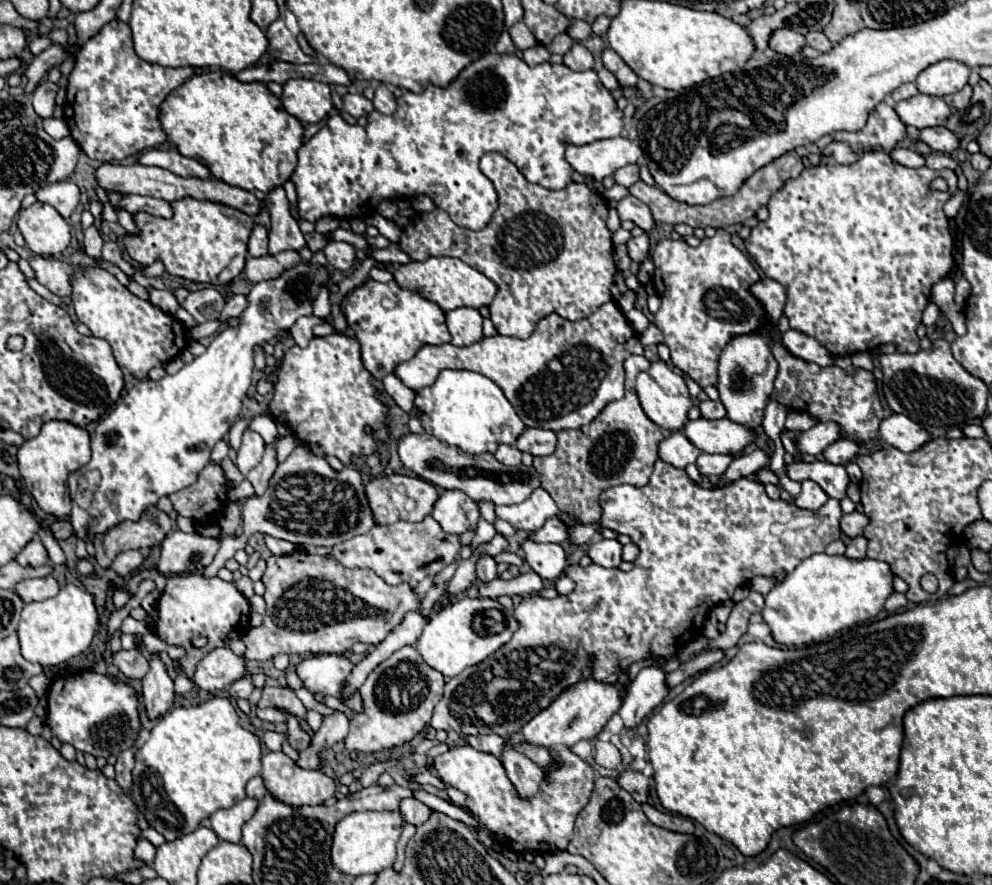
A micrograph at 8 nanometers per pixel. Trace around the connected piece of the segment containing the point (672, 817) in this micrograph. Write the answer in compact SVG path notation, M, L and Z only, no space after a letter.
M643 803L643 813L657 827L663 827L663 829L669 829L669 831L677 831L677 833L693 833L693 823L687 817L681 817L681 815L675 815L675 813L661 813L649 803Z

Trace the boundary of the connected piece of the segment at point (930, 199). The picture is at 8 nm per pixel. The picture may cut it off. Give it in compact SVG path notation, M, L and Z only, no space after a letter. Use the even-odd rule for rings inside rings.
M867 151L853 165L827 163L827 165L819 165L819 167L809 167L797 179L789 179L789 183L785 183L777 193L771 195L771 199L767 203L769 219L765 223L759 223L755 229L751 229L751 235L745 241L745 247L747 247L747 253L763 269L763 273L767 277L773 277L775 281L779 281L785 287L787 305L785 305L783 313L789 319L789 327L817 339L829 351L831 357L845 357L845 355L853 355L859 351L873 351L877 345L887 345L887 343L895 345L897 351L917 353L921 349L919 337L917 337L917 327L921 325L923 309L927 307L927 303L931 299L931 289L937 281L941 281L955 269L953 237L949 231L949 219L945 219L945 211L943 211L945 201L949 201L955 191L957 191L957 175L951 169L941 169L941 171L933 171L927 167L911 169L911 167L905 167L905 165L899 165L897 161L893 161L891 155L885 151ZM935 177L945 177L949 189L931 191L929 183Z

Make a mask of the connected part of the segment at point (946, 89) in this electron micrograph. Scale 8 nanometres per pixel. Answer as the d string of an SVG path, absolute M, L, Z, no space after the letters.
M939 61L917 77L917 87L925 95L933 97L945 97L961 91L969 81L971 69L965 67L961 61Z

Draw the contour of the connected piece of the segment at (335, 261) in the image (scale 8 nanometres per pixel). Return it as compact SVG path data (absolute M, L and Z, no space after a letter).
M327 243L323 249L329 265L339 271L349 271L355 263L355 247L349 243Z

